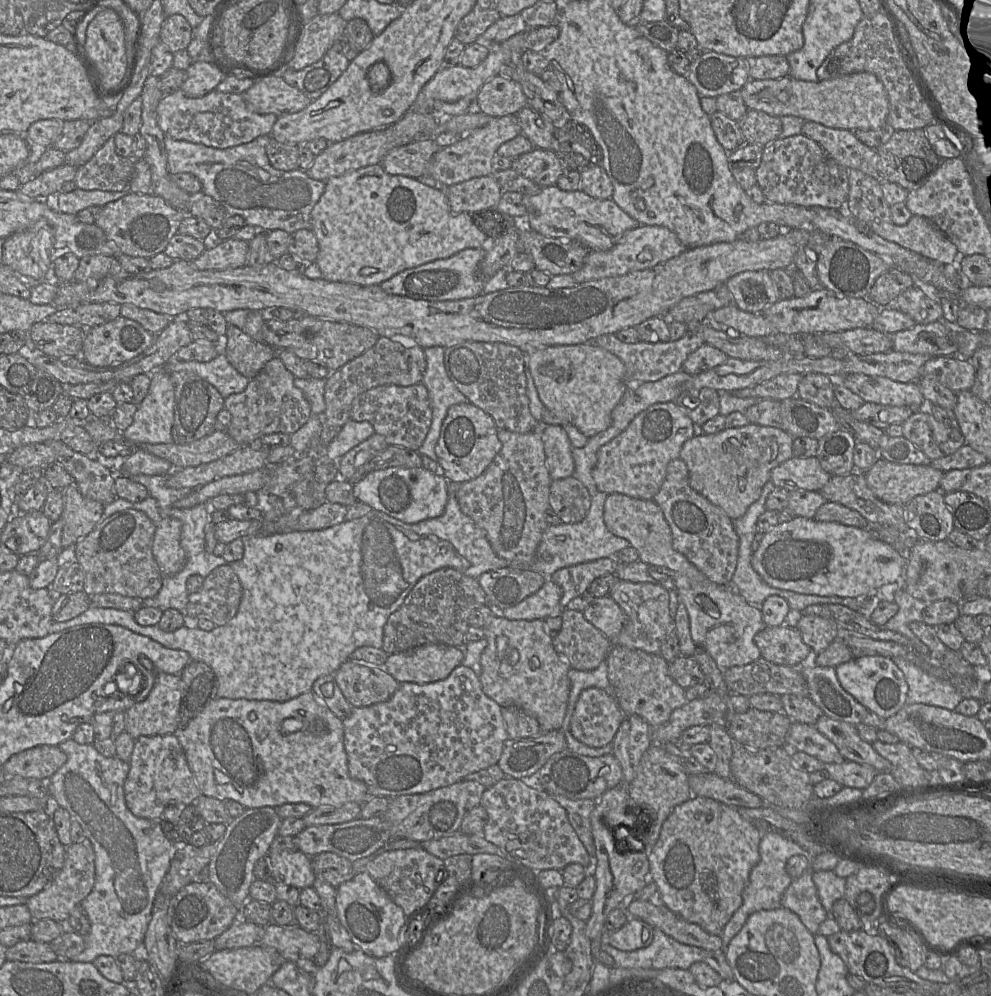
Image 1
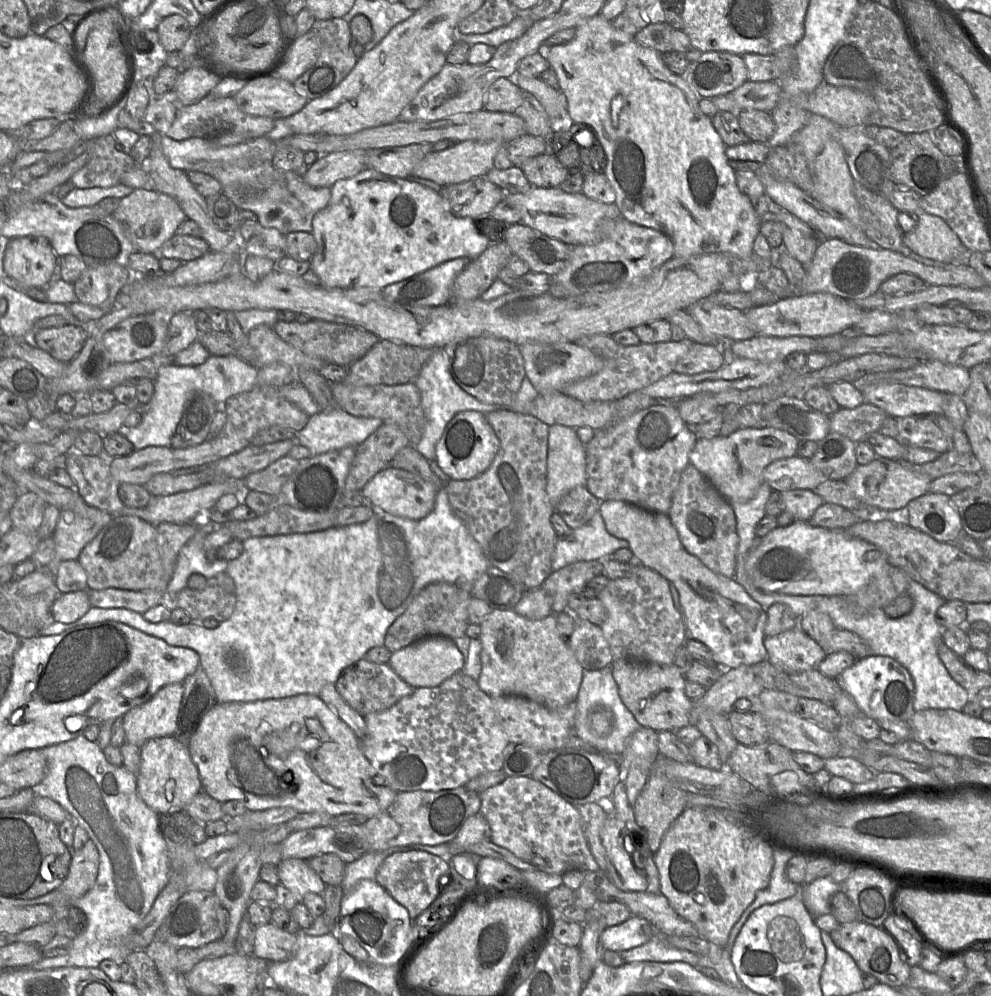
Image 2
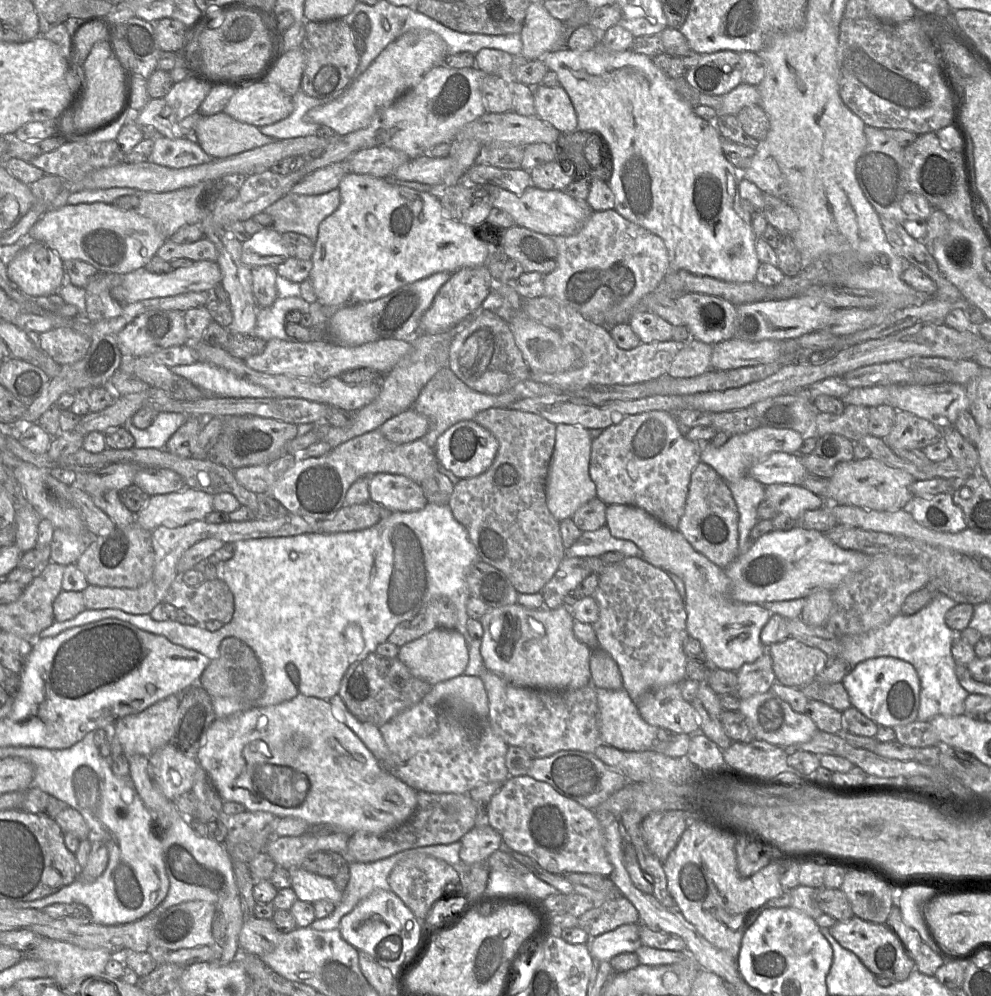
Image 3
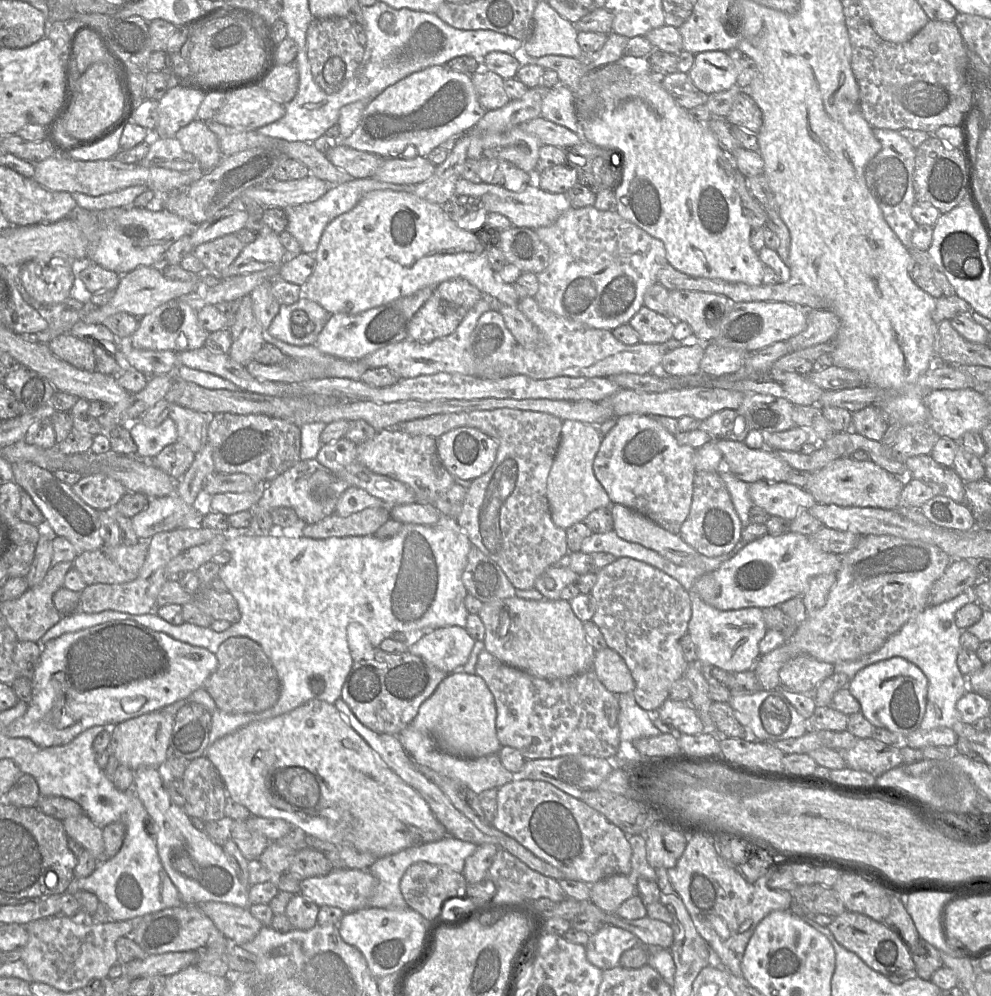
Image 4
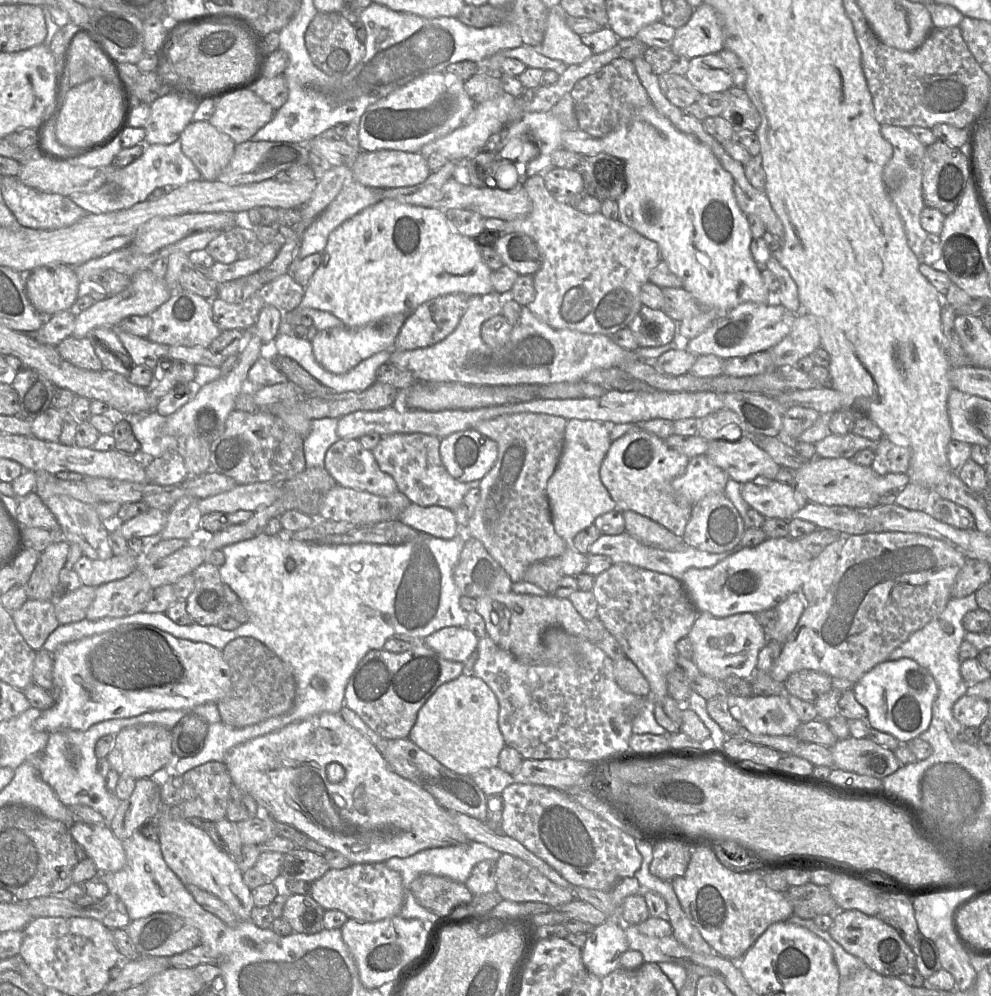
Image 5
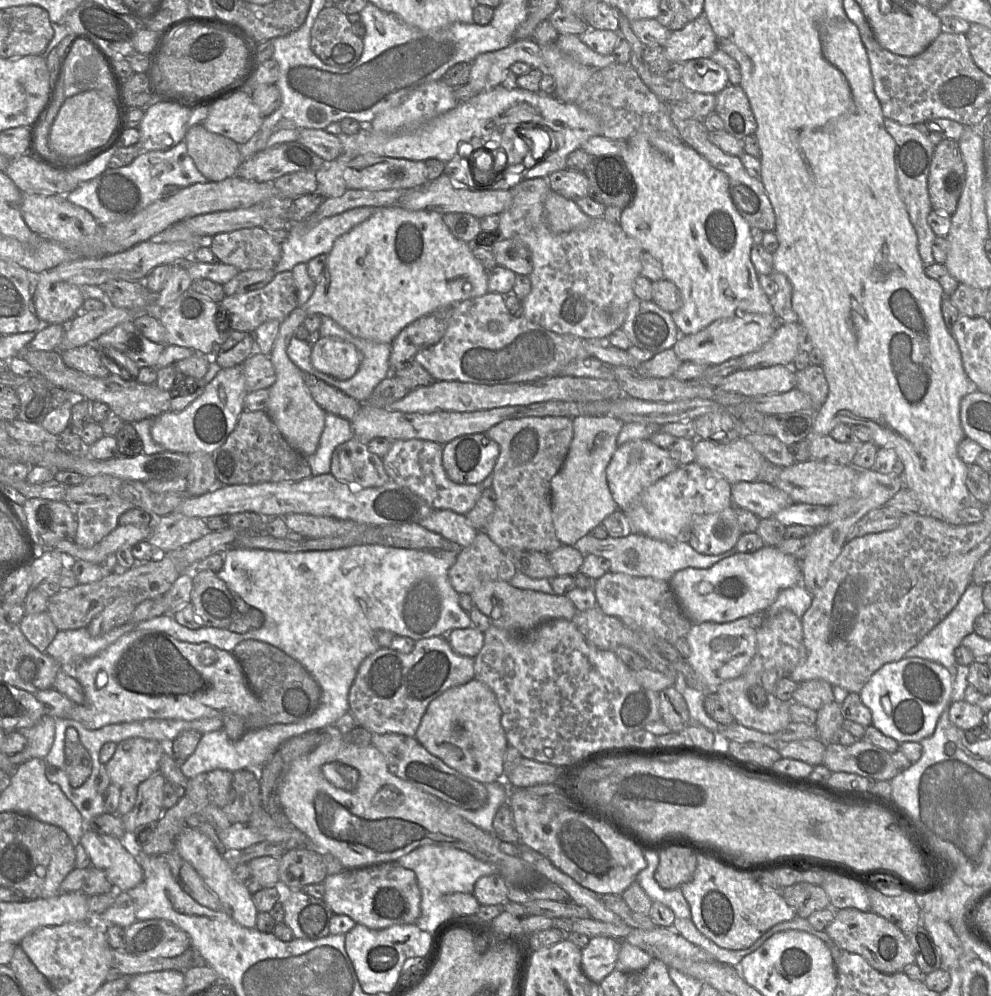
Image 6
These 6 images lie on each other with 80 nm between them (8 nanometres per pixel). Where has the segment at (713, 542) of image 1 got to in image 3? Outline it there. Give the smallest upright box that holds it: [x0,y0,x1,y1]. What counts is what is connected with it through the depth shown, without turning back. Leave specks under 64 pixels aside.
[678,462,739,569]

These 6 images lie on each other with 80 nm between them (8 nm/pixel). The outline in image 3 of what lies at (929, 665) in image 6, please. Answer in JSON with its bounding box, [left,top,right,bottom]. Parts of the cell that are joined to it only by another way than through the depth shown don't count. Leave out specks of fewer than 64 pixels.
[841,657,920,727]

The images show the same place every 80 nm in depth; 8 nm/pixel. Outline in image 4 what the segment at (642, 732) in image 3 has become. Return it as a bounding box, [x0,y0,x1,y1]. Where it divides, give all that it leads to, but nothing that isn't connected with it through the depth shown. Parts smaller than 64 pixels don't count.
[618,692,662,742]

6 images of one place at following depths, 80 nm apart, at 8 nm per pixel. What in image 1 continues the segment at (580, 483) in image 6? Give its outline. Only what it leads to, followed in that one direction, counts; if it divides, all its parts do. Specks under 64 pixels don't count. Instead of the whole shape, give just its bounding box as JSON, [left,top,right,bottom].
[540,424,573,480]

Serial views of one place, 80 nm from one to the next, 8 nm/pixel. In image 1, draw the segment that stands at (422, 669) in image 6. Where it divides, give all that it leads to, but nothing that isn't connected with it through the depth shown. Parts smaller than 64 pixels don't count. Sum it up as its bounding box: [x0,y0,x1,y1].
[334,660,400,707]

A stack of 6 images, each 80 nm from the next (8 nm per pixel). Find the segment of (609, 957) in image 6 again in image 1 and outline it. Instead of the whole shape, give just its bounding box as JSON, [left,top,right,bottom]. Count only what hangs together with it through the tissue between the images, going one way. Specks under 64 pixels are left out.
[607,918,653,952]

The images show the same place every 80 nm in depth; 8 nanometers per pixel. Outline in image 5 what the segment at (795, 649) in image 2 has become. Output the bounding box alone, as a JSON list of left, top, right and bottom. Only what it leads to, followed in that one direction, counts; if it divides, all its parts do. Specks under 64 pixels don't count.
[784,669,832,703]

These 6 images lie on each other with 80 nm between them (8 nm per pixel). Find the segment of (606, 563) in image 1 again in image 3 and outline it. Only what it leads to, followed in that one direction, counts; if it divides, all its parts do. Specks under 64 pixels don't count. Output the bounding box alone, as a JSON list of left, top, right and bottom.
[541,557,591,609]

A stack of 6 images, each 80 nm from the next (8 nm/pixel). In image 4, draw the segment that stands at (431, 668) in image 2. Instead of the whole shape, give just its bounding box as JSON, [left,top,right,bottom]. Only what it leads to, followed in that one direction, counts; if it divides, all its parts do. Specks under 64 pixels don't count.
[408,626,474,674]

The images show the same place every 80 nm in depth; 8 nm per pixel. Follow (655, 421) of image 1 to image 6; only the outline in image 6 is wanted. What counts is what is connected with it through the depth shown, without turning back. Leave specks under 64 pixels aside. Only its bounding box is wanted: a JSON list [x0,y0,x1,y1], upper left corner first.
[606,438,678,510]

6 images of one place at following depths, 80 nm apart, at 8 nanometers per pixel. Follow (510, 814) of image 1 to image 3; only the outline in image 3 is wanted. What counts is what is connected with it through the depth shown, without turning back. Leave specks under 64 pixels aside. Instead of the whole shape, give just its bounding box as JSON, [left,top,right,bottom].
[486,775,613,877]

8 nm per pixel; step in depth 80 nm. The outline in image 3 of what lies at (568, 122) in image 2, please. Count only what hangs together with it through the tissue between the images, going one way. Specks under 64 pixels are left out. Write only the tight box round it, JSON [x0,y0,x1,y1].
[533,84,577,133]

